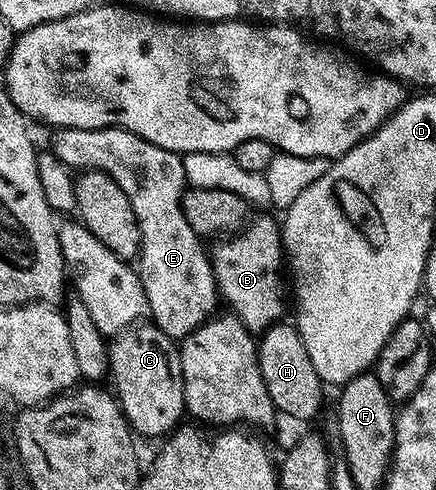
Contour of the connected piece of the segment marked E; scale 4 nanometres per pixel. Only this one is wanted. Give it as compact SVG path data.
M58 127L52 134L50 151L65 165L73 170L95 169L106 172L117 180L121 192L129 196L133 204L135 218L139 222L141 244L137 259L137 273L141 288L145 288L149 318L165 336L182 340L192 334L216 313L215 305L220 305L219 287L215 285L215 270L211 267L211 258L203 251L200 235L189 228L183 211L183 191L188 189L183 159L169 149L163 149L143 137L119 127L105 129L69 129Z

